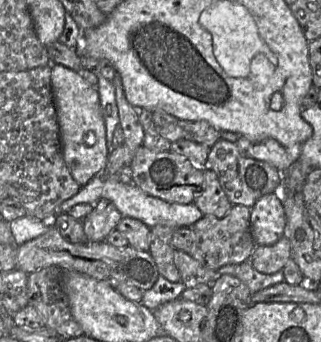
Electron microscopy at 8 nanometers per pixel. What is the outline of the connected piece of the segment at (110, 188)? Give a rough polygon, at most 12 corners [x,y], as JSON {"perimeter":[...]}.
{"perimeter":[[130,166],[101,173],[60,204],[112,202],[122,217],[150,228],[192,227],[194,203],[169,203],[132,183]]}

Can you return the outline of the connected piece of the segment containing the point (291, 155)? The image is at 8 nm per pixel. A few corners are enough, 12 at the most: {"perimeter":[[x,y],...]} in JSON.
{"perimeter":[[239,136],[245,156],[285,172],[300,157],[300,146],[285,148],[272,138],[253,142]]}

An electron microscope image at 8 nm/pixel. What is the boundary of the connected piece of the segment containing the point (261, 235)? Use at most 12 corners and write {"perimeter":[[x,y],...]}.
{"perimeter":[[276,194],[251,207],[250,230],[257,245],[283,235],[285,211]]}

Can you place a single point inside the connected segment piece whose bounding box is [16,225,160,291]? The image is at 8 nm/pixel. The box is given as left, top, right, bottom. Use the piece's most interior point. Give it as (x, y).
(100, 260)

